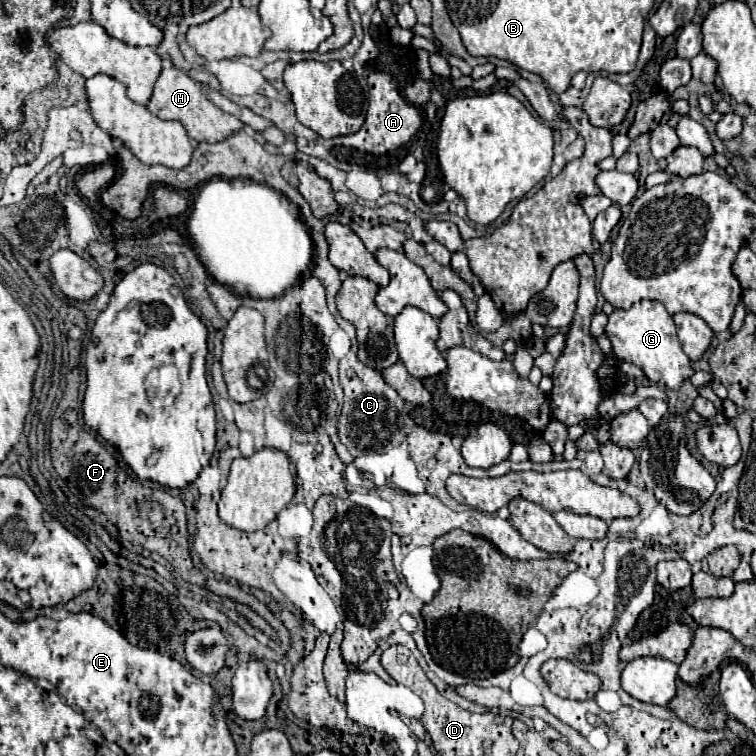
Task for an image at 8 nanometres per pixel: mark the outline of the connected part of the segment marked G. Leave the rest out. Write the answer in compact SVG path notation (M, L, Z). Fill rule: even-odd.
M645 299L637 301L629 309L615 309L605 325L605 335L611 341L615 357L633 363L645 373L649 381L663 383L667 389L679 389L683 381L695 373L691 367L691 359L683 353L679 345L673 317L659 301Z

